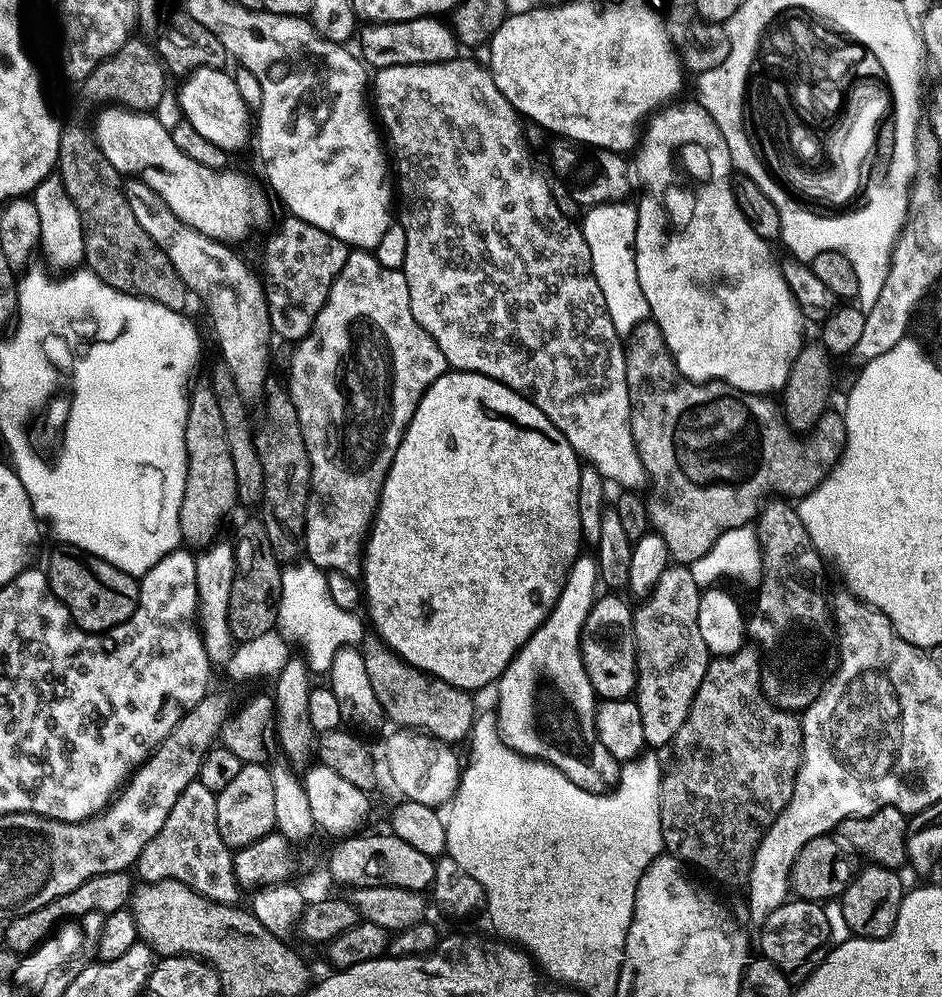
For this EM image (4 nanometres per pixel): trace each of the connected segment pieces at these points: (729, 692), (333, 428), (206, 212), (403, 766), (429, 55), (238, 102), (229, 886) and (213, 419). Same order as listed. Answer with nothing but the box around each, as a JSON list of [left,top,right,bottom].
[[658,646,804,884],[286,250,449,577],[94,106,269,242],[384,729,461,808],[359,16,458,70],[180,68,254,154],[134,778,242,905],[180,386,237,550]]

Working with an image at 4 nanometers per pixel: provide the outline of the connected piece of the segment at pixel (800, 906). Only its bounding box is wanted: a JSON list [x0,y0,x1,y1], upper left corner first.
[759,898,830,981]

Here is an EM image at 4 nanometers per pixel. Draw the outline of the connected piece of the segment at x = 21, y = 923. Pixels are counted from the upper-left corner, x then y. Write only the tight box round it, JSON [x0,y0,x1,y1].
[6,872,134,954]

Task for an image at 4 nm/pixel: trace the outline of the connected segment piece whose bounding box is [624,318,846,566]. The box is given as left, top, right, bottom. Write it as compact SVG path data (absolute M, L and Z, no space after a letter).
M650 318L634 326L632 333L627 336L624 357L626 358L626 382L630 390L630 406L632 407L630 426L632 427L634 446L642 458L642 466L648 475L650 488L652 486L653 490L656 491L656 501L651 501L648 504L648 519L651 527L662 538L662 542L666 542L669 557L677 565L691 566L698 558L702 558L702 554L706 554L706 550L710 550L710 546L714 546L714 542L719 536L726 534L726 530L751 525L759 517L764 505L773 498L792 498L788 496L799 498L814 491L824 481L826 473L836 465L840 455L844 453L846 426L844 425L844 417L839 411L829 410L825 412L807 435L797 434L785 419L781 405L777 401L775 404L772 401L775 399L769 398L767 395L759 392L743 392L721 380L703 382L687 380L678 370L666 342L662 338L662 330L658 330L658 326Z

